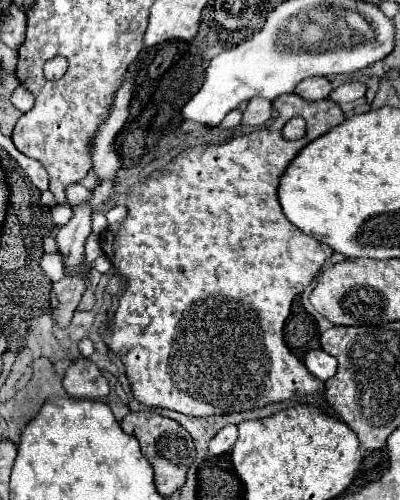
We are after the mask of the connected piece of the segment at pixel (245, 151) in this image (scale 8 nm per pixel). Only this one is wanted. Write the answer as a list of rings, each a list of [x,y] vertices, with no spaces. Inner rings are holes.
[[[299,94],[279,96],[275,100],[275,110],[277,110],[277,118],[267,128],[255,130],[251,134],[233,134],[223,144],[195,146],[195,148],[183,150],[163,172],[159,172],[159,174],[155,172],[145,182],[129,188],[129,196],[127,196],[127,210],[129,212],[127,212],[127,218],[121,224],[107,226],[101,232],[101,248],[103,248],[103,252],[111,260],[113,268],[123,276],[123,280],[127,280],[127,288],[123,290],[123,294],[119,298],[119,306],[117,306],[117,312],[113,316],[111,330],[109,330],[109,334],[107,334],[107,328],[101,330],[101,336],[103,336],[105,344],[115,354],[119,354],[121,362],[125,364],[125,374],[129,378],[133,396],[141,404],[145,404],[149,408],[151,406],[161,406],[161,408],[177,410],[177,412],[183,412],[183,414],[189,414],[189,416],[213,416],[213,414],[241,412],[241,410],[265,406],[265,404],[271,404],[271,402],[283,402],[283,400],[289,400],[293,396],[305,396],[305,394],[319,394],[319,392],[323,392],[325,384],[319,382],[315,376],[311,376],[311,372],[307,372],[305,364],[301,360],[297,360],[289,352],[289,348],[285,346],[285,342],[283,342],[283,326],[285,326],[285,320],[289,316],[291,300],[309,286],[309,282],[317,276],[317,272],[321,270],[325,260],[331,258],[333,250],[327,244],[317,242],[313,236],[307,236],[305,232],[299,232],[299,228],[295,228],[285,218],[285,214],[281,210],[281,204],[279,204],[277,188],[279,188],[279,180],[281,180],[283,172],[287,170],[291,160],[299,154],[299,150],[303,150],[309,142],[317,140],[321,134],[329,132],[333,126],[341,124],[345,120],[345,114],[329,98],[327,100],[309,102],[309,100],[301,98]],[[293,116],[305,118],[307,134],[305,134],[303,140],[289,142],[289,140],[285,140],[281,136],[281,128]]]

